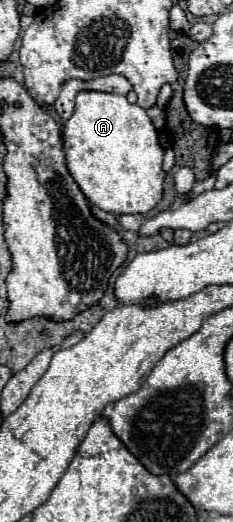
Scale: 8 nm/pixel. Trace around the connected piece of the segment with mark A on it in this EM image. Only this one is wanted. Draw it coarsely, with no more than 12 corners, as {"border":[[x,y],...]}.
{"border":[[77,94],[67,168],[111,214],[163,196],[151,118],[121,94]]}

